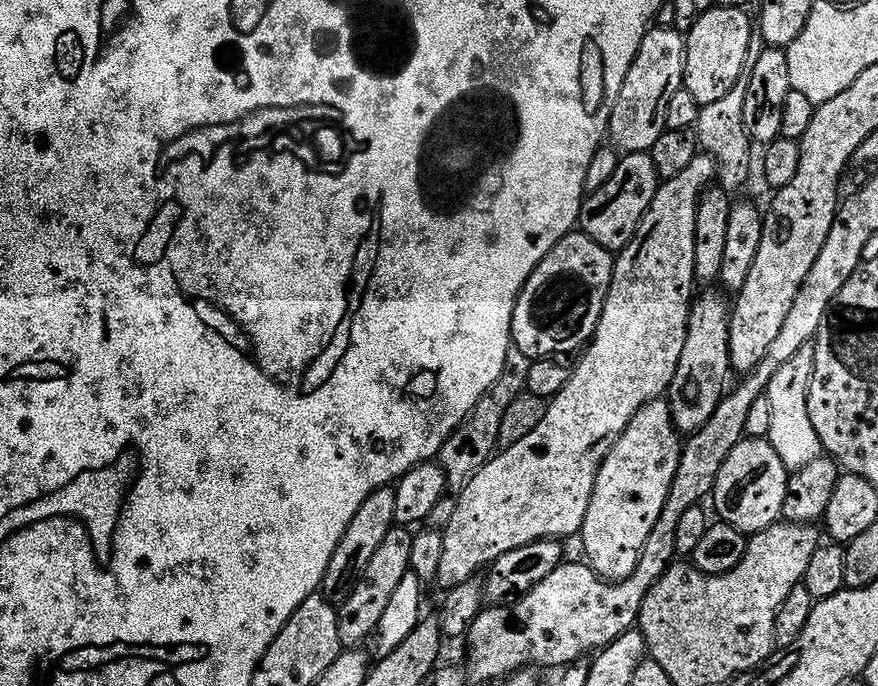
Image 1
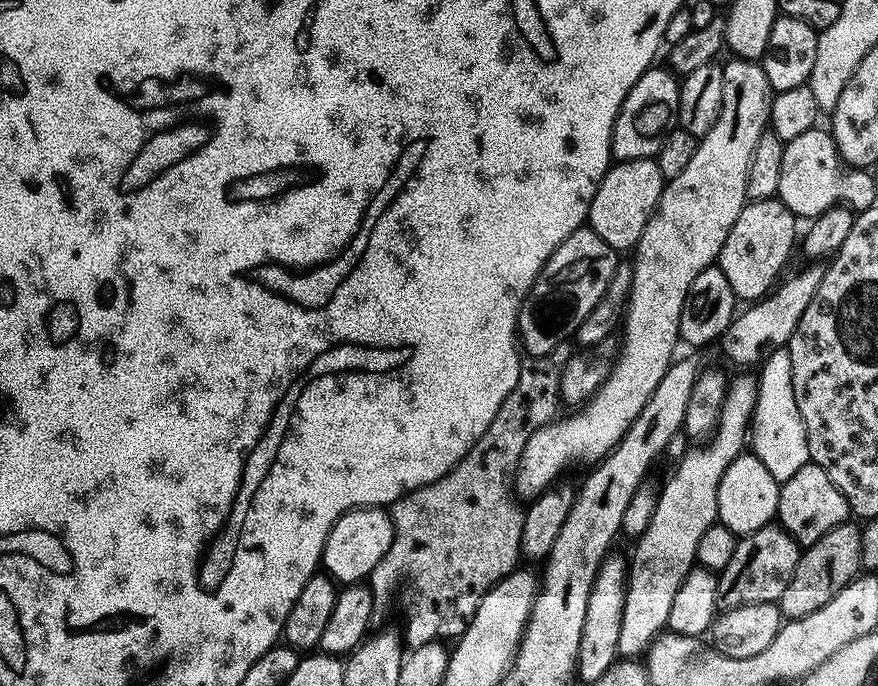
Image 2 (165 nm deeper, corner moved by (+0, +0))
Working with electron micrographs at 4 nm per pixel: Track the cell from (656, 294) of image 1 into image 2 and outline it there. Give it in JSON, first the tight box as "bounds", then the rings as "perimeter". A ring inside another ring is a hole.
{"bounds":[514,58,774,502],"perimeter":[[[739,58],[729,61],[722,68],[725,82],[724,105],[717,125],[709,133],[703,134],[699,141],[701,144],[689,158],[688,165],[673,180],[671,177],[667,181],[664,196],[652,215],[652,221],[646,226],[646,234],[642,234],[640,243],[634,249],[636,260],[632,264],[632,295],[628,298],[622,325],[620,357],[616,360],[614,370],[608,381],[595,389],[596,397],[585,406],[584,412],[574,413],[569,420],[561,419],[557,423],[547,424],[538,434],[534,434],[534,438],[530,438],[514,477],[514,491],[517,497],[525,501],[531,502],[548,491],[561,479],[559,476],[567,468],[572,468],[575,464],[596,466],[611,455],[623,442],[634,422],[638,421],[638,416],[646,409],[646,404],[653,398],[654,392],[677,359],[676,344],[681,343],[680,319],[682,306],[686,306],[686,294],[690,294],[694,278],[698,278],[698,274],[719,261],[722,246],[726,246],[726,238],[730,238],[730,230],[734,230],[734,222],[738,222],[744,205],[749,203],[748,175],[754,150],[758,150],[758,142],[769,131],[772,118],[774,93],[763,67],[759,63]]]}

